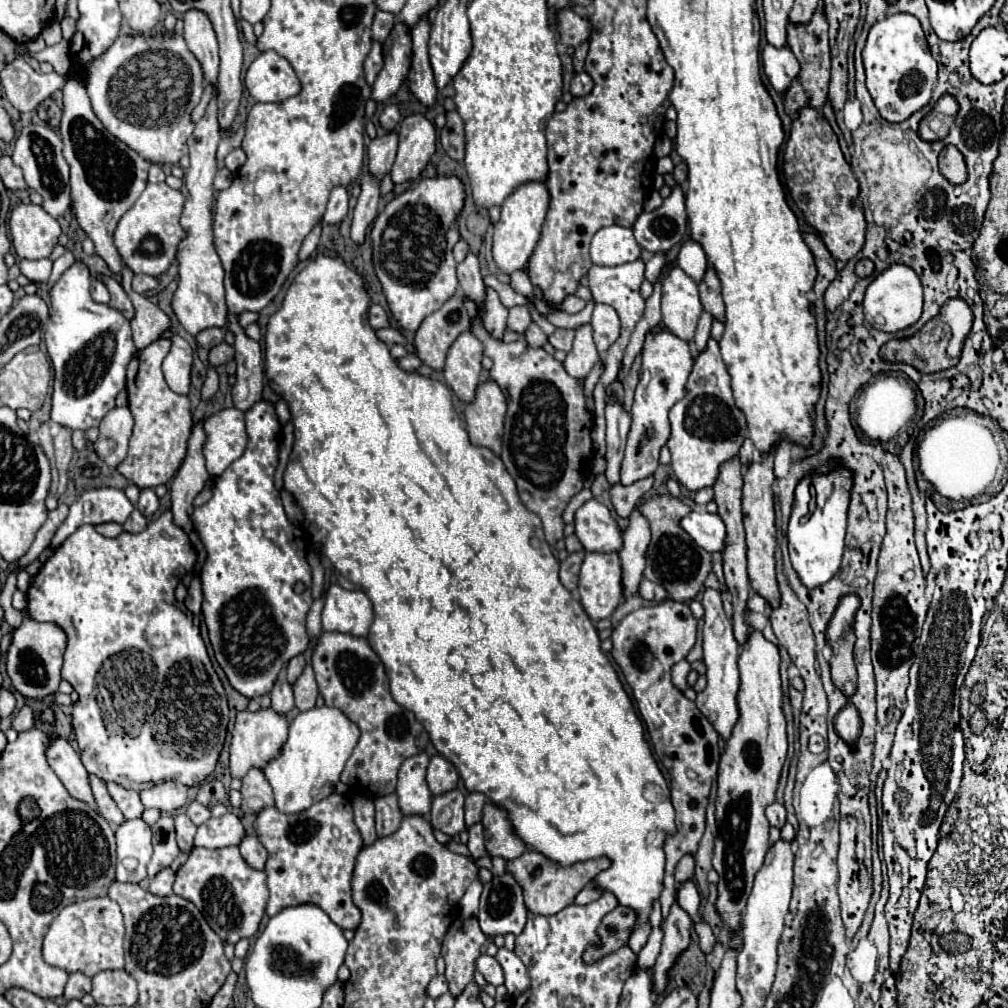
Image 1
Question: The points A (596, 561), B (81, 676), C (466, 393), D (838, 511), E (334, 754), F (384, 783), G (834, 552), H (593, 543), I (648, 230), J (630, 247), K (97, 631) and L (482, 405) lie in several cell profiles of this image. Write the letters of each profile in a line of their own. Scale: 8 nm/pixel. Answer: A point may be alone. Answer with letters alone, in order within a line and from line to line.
A
B K
C
D G
E
F
H
I
J
L

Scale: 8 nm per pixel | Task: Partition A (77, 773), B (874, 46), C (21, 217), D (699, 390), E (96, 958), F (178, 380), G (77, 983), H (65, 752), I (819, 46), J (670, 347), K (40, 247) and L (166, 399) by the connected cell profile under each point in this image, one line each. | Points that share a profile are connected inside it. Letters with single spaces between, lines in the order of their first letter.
A H
B
C K
D
E
F
G
I
J
L

